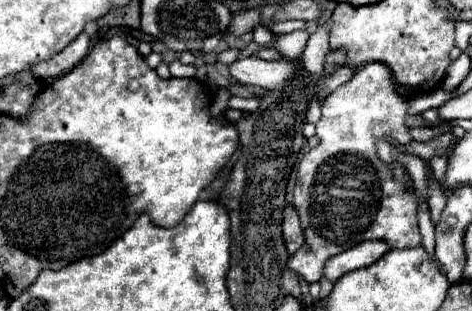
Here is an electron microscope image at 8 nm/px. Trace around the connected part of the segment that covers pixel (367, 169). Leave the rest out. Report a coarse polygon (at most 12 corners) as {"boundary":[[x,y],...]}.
{"boundary":[[388,65],[322,101],[300,161],[306,241],[288,267],[320,281],[368,239],[420,247],[418,193],[378,139],[404,147],[408,101]]}

